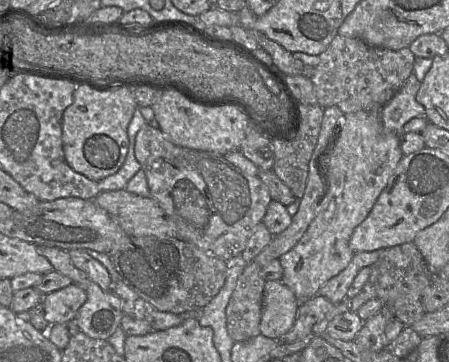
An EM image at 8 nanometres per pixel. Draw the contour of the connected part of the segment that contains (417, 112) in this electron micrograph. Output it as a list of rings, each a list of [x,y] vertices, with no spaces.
[[[411,73],[398,92],[380,110],[385,128],[401,135],[403,126],[409,120],[425,117],[425,108],[416,100],[419,88],[419,80]]]

